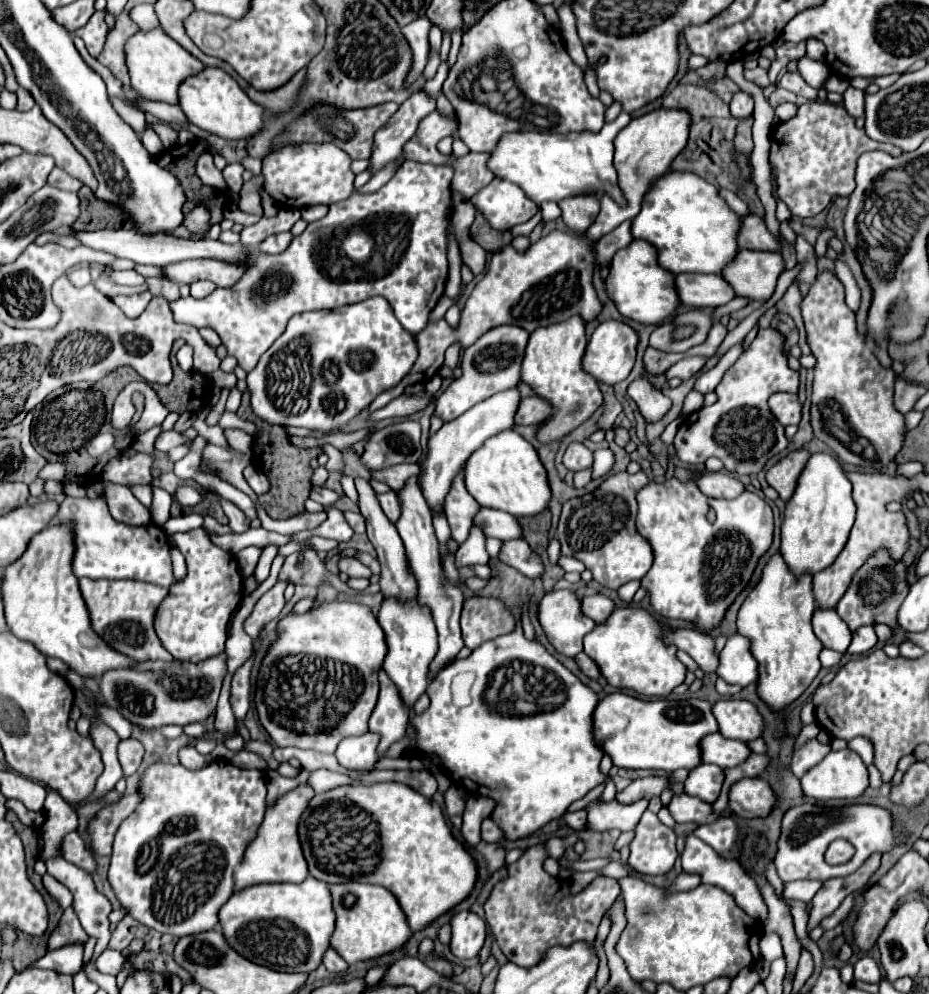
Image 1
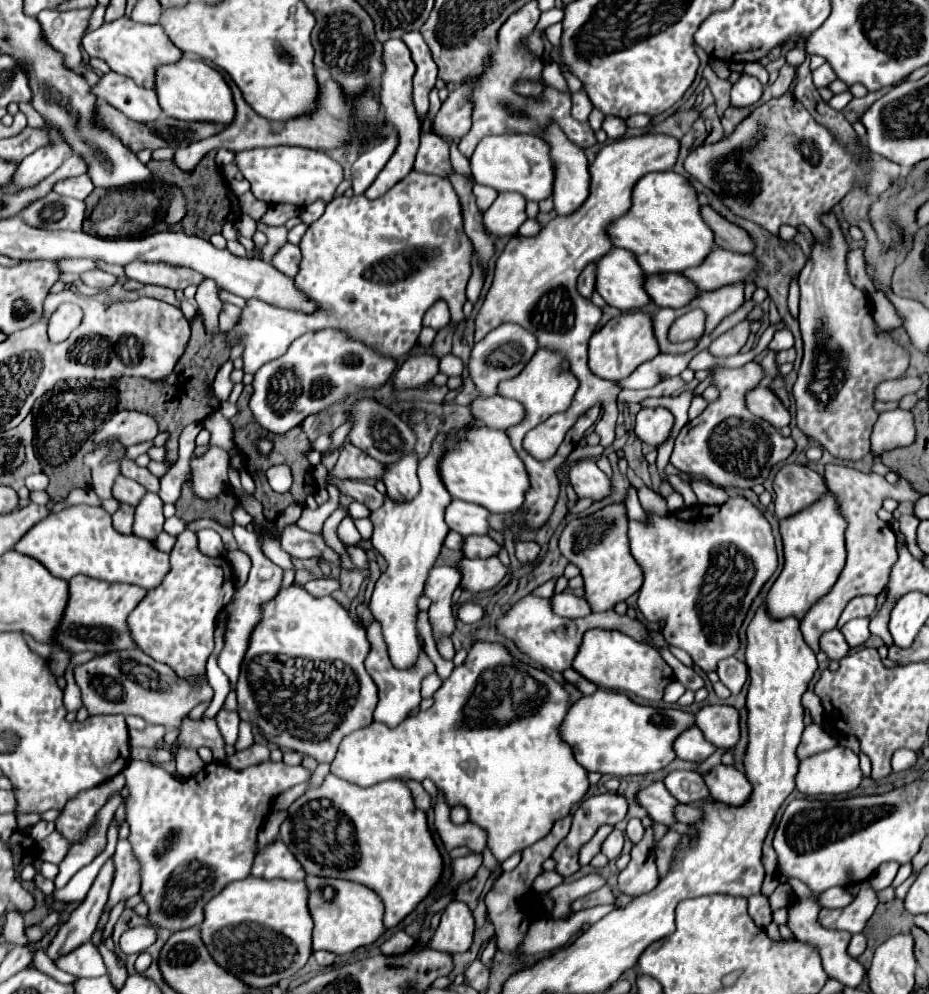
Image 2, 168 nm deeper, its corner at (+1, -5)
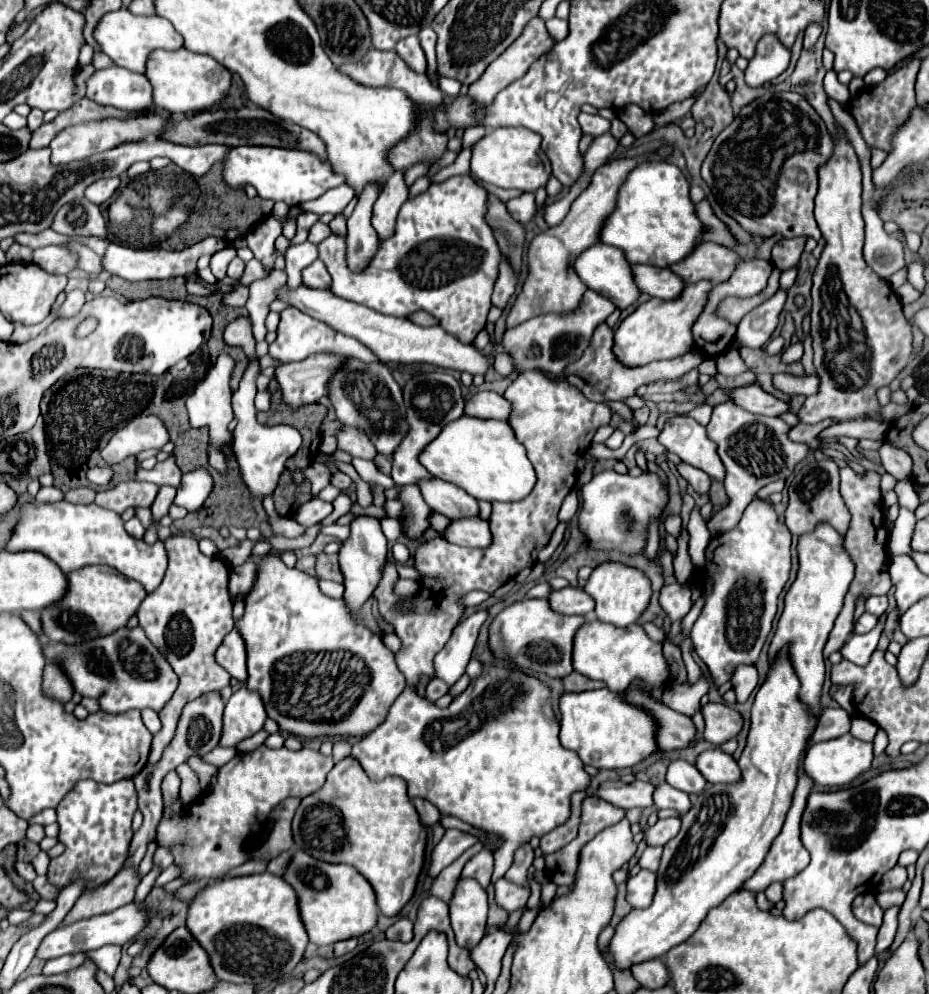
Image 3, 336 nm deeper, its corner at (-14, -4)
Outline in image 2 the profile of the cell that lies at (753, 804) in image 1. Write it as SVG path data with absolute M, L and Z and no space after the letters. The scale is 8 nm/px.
M721 764L721 766L713 768L709 774L705 774L703 778L709 786L713 800L735 806L735 808L745 806L753 792L751 782L745 778L745 774L731 766Z

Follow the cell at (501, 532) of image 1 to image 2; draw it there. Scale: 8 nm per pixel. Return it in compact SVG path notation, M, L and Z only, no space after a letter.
M453 500L445 510L445 522L451 530L459 532L461 536L487 536L491 530L489 524L491 512L481 508L479 504L469 504L463 500Z

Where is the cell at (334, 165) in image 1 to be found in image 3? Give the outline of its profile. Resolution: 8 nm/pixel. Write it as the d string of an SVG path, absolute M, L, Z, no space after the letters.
M240 145L232 147L224 157L224 183L230 189L244 189L246 185L256 187L262 199L284 201L286 205L298 205L310 199L318 199L328 189L344 183L342 175L336 175L328 161L316 159L308 151L292 151L292 149L276 149L276 147L256 147L256 145Z

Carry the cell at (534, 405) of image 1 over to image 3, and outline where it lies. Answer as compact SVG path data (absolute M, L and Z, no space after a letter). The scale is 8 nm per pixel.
M478 391L466 401L464 413L470 417L482 417L482 419L500 419L506 421L510 415L508 401L494 393L494 391Z

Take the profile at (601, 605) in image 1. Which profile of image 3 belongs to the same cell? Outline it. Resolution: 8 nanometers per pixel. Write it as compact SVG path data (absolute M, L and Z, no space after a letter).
M564 587L548 595L550 609L560 615L590 615L594 611L592 597L578 587Z

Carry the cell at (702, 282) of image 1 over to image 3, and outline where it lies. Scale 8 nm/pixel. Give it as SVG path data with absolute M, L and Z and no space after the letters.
M632 265L632 275L634 275L634 283L640 289L640 293L646 293L650 297L674 299L684 289L682 279L674 275L670 269Z

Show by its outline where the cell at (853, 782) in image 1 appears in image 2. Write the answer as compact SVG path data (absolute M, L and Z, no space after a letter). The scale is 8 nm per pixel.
M835 746L799 764L795 788L807 796L847 794L861 784L859 756L845 746Z

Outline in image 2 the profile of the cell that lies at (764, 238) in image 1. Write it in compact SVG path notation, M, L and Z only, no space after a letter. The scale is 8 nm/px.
M701 206L701 214L705 214L705 222L713 228L717 246L731 250L731 252L739 252L739 254L749 254L755 250L753 238L743 228L739 228L737 224L725 220L711 206Z

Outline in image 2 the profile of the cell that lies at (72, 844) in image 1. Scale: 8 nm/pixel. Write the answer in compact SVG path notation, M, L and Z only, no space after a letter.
M55 830L41 842L41 860L59 864L67 856L69 848L71 848L69 840L59 830Z

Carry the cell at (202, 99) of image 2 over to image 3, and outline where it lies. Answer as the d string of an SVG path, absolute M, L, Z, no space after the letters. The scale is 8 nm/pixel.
M180 47L176 51L154 49L148 55L144 75L152 85L154 105L164 111L170 111L170 113L188 113L188 111L210 109L216 103L220 103L222 95L226 91L230 91L230 87L232 87L232 75L228 69L224 69L216 59L212 59L208 55L192 53L184 47Z

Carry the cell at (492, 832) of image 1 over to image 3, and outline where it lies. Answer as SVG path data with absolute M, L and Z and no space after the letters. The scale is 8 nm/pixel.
M446 829L442 841L434 847L434 851L430 855L430 863L426 867L426 875L436 877L444 867L448 867L452 861L456 861L476 841L478 839L468 835L468 833L462 833L462 831L456 831L456 829Z

